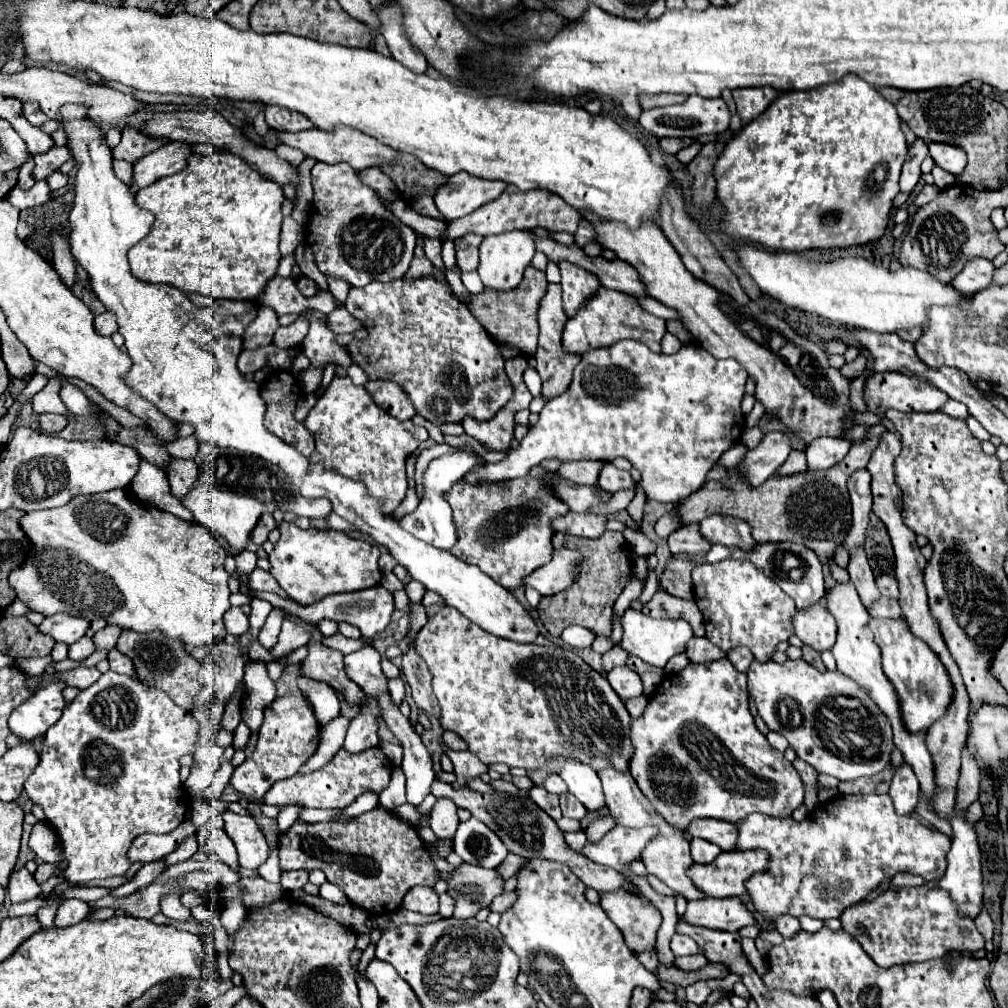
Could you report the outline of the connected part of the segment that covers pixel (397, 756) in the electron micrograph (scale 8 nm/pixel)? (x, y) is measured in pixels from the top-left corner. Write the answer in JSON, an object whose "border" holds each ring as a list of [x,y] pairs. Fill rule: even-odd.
{"border":[[[380,743],[378,747],[380,747],[380,751],[392,761],[392,766],[401,766],[403,749],[400,745],[394,745],[394,743]]]}

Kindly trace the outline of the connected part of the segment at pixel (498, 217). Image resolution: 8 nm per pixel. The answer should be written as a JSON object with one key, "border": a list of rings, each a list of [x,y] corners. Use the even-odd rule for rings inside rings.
{"border":[[[508,185],[498,199],[478,207],[474,213],[466,215],[466,217],[448,221],[446,231],[442,235],[442,241],[454,241],[466,233],[478,233],[478,235],[486,237],[486,235],[496,235],[496,233],[514,231],[514,229],[532,229],[534,225],[540,225],[548,231],[570,231],[570,233],[574,233],[578,221],[580,221],[578,211],[574,211],[560,195],[546,191],[546,189],[532,189],[532,191],[522,193],[518,187]]]}

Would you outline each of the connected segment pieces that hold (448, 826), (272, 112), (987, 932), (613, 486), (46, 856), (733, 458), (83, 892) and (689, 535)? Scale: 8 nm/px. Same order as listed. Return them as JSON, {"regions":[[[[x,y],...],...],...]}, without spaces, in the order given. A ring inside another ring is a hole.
{"regions":[[[[438,799],[436,805],[430,811],[430,827],[432,827],[434,835],[440,837],[440,839],[448,837],[452,841],[458,823],[460,821],[458,821],[458,815],[456,815],[456,805]]],[[[266,105],[264,115],[266,115],[266,123],[276,131],[292,131],[294,133],[294,129],[300,131],[300,129],[310,129],[312,127],[312,123],[304,115],[300,115],[296,111],[290,111],[286,107]]],[[[984,905],[982,906],[981,912],[978,917],[974,920],[974,922],[976,928],[982,934],[985,941],[991,940],[994,931],[993,921]]],[[[606,463],[600,477],[598,477],[598,485],[604,489],[604,491],[610,491],[610,493],[616,493],[620,489],[628,489],[628,487],[634,487],[634,481],[630,477],[628,471],[622,471],[622,469],[616,469],[612,463]]],[[[38,821],[32,829],[32,835],[28,839],[28,847],[38,855],[38,859],[42,859],[44,863],[52,863],[58,865],[58,861],[62,859],[58,849],[58,837],[54,835],[54,829],[46,823],[46,821]]],[[[738,443],[738,445],[734,445],[732,449],[728,449],[728,451],[718,459],[716,465],[722,465],[722,467],[726,467],[728,471],[732,471],[732,467],[740,463],[740,459],[744,457],[746,451],[748,451],[748,449],[746,449],[742,443]]],[[[72,887],[72,889],[66,889],[61,891],[60,894],[66,899],[82,899],[82,901],[94,901],[94,899],[100,899],[100,897],[106,897],[110,893],[110,889],[100,889],[100,887]]],[[[700,525],[680,527],[668,537],[668,545],[672,553],[690,553],[690,555],[700,555],[700,557],[706,555],[708,549],[712,547],[712,543],[704,539],[704,535],[700,533]]]]}

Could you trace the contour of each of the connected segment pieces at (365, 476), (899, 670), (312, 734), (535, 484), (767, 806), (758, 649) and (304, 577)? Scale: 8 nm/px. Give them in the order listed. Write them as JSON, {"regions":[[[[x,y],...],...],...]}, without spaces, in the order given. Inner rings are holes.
{"regions":[[[[334,377],[324,395],[316,401],[304,421],[306,429],[316,441],[316,449],[310,457],[312,463],[322,463],[324,469],[336,471],[348,479],[364,483],[370,497],[380,501],[382,513],[392,513],[404,499],[406,483],[406,459],[428,439],[424,427],[416,427],[412,421],[398,421],[386,411],[378,409],[364,387],[356,387],[350,377]]],[[[870,619],[870,629],[882,651],[882,671],[898,695],[904,727],[910,733],[926,731],[950,705],[952,685],[950,677],[946,677],[946,667],[922,639],[914,637],[910,629],[906,629],[904,619]]],[[[278,697],[264,709],[264,723],[258,731],[258,743],[254,753],[234,769],[230,785],[248,799],[262,799],[266,791],[280,779],[296,775],[310,755],[318,749],[320,725],[314,719],[314,711],[306,697]]],[[[552,473],[540,479],[524,477],[518,481],[499,481],[494,485],[468,485],[464,481],[456,481],[446,493],[458,533],[458,541],[450,553],[464,563],[480,567],[482,573],[490,575],[510,591],[522,587],[524,577],[550,561],[554,551],[550,543],[550,521],[566,515],[568,511],[562,501],[556,501],[554,493],[546,493],[546,481],[550,477],[558,475]]],[[[728,659],[690,663],[688,681],[682,675],[684,673],[668,675],[650,699],[644,715],[632,721],[634,757],[630,761],[630,773],[640,791],[678,831],[686,831],[686,825],[698,817],[714,817],[730,823],[750,813],[790,817],[790,813],[804,803],[804,785],[792,763],[786,761],[754,725],[754,717],[748,709],[746,675],[738,673]]],[[[720,561],[698,565],[692,573],[696,603],[704,615],[706,639],[720,649],[744,645],[752,651],[756,661],[770,661],[776,645],[788,641],[794,633],[794,601],[778,589],[766,575],[748,561]]],[[[282,523],[280,541],[274,545],[270,561],[270,575],[280,587],[300,605],[312,605],[330,593],[360,591],[380,583],[382,571],[378,567],[380,549],[364,539],[352,539],[342,531],[300,529],[292,523]]]]}

